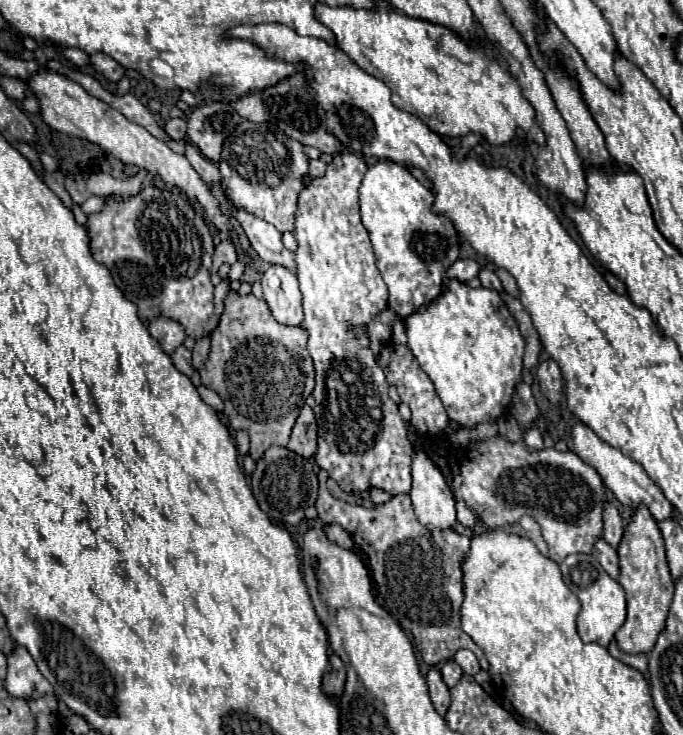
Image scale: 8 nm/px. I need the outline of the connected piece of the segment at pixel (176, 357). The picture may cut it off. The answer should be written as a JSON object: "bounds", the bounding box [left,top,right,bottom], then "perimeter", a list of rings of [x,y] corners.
{"bounds":[172,345,194,375],"perimeter":[[[182,345],[182,347],[178,347],[172,355],[172,363],[174,363],[174,367],[178,367],[178,371],[182,371],[184,375],[192,375],[194,373],[194,367],[192,367],[192,353]]]}

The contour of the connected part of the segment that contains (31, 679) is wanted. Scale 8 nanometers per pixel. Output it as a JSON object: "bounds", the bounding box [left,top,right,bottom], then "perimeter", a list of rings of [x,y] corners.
{"bounds":[4,647,54,699],"perimeter":[[[16,647],[14,653],[8,655],[8,675],[4,687],[18,699],[40,699],[42,695],[54,695],[54,687],[50,687],[24,647]]]}

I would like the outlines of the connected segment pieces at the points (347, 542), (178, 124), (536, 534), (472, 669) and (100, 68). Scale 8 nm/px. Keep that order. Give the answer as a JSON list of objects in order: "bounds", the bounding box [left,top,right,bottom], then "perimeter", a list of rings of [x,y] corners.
[{"bounds":[326,525,354,549],"perimeter":[[[328,525],[328,527],[326,527],[326,535],[328,535],[328,539],[330,539],[332,543],[336,543],[336,545],[342,547],[342,549],[352,549],[352,547],[354,547],[352,537],[350,537],[342,527],[338,527],[338,525]]]},{"bounds":[164,119,186,141],"perimeter":[[[170,119],[164,125],[164,131],[174,139],[174,141],[182,141],[186,137],[186,121],[184,119]]]},{"bounds":[520,517,548,555],"perimeter":[[[524,517],[524,519],[520,521],[520,525],[522,525],[522,529],[526,531],[526,537],[528,537],[530,541],[534,541],[534,543],[536,543],[538,551],[540,551],[542,555],[548,555],[548,547],[546,547],[546,543],[544,543],[544,539],[542,539],[540,525],[538,525],[532,517]]]},{"bounds":[454,649,480,675],"perimeter":[[[460,649],[456,655],[454,655],[454,661],[462,667],[462,671],[466,675],[476,675],[480,671],[480,665],[478,665],[478,659],[476,655],[470,651],[470,649]]]},{"bounds":[90,53,126,81],"perimeter":[[[104,53],[92,55],[90,61],[92,61],[92,67],[110,81],[120,81],[126,75],[126,69],[120,63],[116,63],[112,57],[104,55]]]}]

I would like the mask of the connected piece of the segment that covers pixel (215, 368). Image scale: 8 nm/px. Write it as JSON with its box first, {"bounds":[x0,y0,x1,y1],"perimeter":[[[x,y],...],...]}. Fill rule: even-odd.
{"bounds":[200,291,314,461],"perimeter":[[[228,291],[224,313],[218,327],[212,331],[210,357],[200,371],[200,377],[202,385],[214,389],[224,401],[222,413],[228,419],[228,425],[234,431],[244,429],[248,433],[250,457],[254,461],[258,461],[272,445],[286,447],[296,417],[312,395],[314,365],[306,351],[306,341],[308,335],[302,327],[280,325],[262,299]]]}

